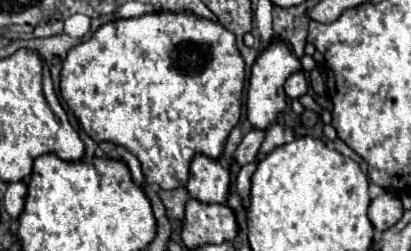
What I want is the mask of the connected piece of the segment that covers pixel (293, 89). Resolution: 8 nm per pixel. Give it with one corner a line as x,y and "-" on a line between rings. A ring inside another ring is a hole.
295,72
295,74
291,74
287,78
285,92
287,92
289,98
299,98
299,96
303,96
307,92
307,80
305,80
303,72

